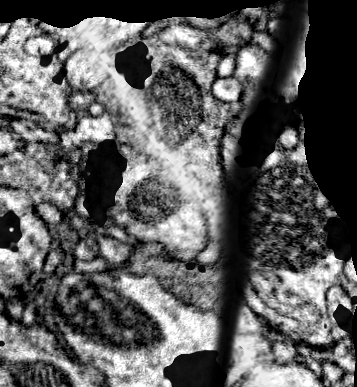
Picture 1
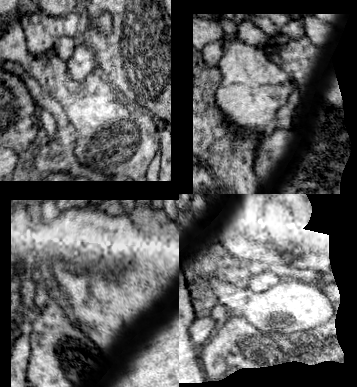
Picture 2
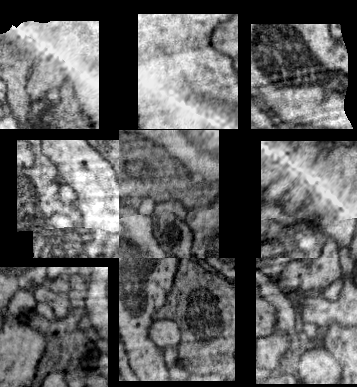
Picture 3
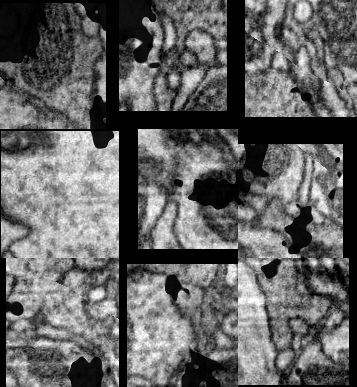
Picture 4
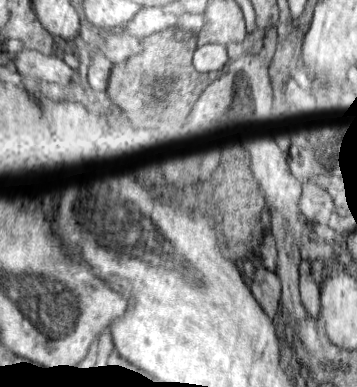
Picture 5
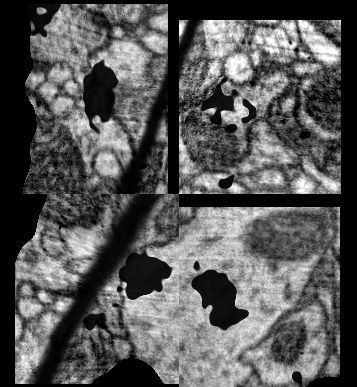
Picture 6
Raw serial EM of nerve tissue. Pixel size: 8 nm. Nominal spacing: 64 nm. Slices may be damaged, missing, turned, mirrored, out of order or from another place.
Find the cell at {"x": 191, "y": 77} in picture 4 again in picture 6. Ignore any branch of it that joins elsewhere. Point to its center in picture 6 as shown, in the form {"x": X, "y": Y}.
{"x": 62, "y": 105}

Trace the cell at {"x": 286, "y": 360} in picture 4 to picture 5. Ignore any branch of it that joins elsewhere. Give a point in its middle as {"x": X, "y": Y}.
{"x": 266, "y": 289}

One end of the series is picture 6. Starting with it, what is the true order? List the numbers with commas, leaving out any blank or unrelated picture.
6, 2, 4, 1, 3, 5

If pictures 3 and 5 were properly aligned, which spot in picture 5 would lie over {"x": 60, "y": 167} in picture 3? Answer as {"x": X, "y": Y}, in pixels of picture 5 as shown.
{"x": 287, "y": 172}

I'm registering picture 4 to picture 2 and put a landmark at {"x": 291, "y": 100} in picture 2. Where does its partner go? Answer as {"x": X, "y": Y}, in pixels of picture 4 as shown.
{"x": 166, "y": 41}

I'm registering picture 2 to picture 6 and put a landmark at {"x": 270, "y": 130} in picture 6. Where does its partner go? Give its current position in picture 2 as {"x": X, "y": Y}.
{"x": 56, "y": 135}

